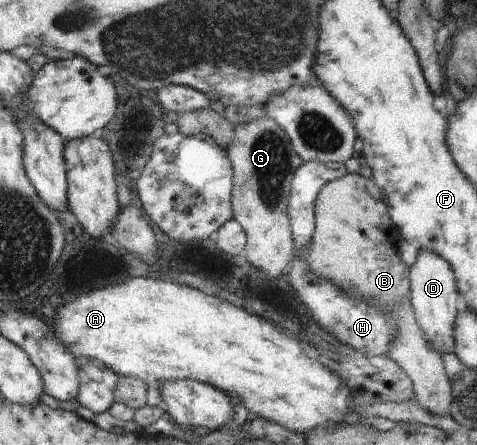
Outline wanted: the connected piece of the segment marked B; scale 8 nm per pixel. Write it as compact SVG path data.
M346 173L327 182L317 192L314 200L314 231L302 250L294 250L294 258L300 258L318 278L332 282L348 296L362 300L392 320L392 340L386 357L402 368L408 376L420 408L432 416L448 412L452 400L449 379L444 373L440 354L434 352L412 314L408 300L409 267L398 260L394 239L398 237L392 227L382 193L371 178L358 173Z

